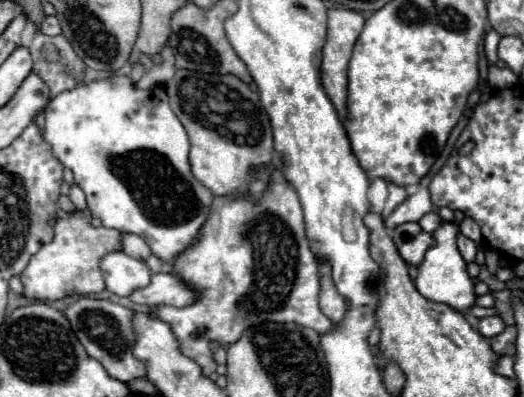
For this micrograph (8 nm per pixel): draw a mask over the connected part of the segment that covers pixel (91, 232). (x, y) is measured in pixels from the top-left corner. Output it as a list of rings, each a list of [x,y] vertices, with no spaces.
[[[74,210],[68,218],[60,218],[54,226],[54,238],[48,244],[42,244],[42,248],[30,258],[26,270],[20,274],[20,280],[24,284],[24,296],[28,300],[60,300],[70,294],[98,294],[106,288],[104,274],[100,268],[100,262],[106,254],[122,250],[122,232],[114,228],[104,226],[92,226],[92,216],[88,210]]]

